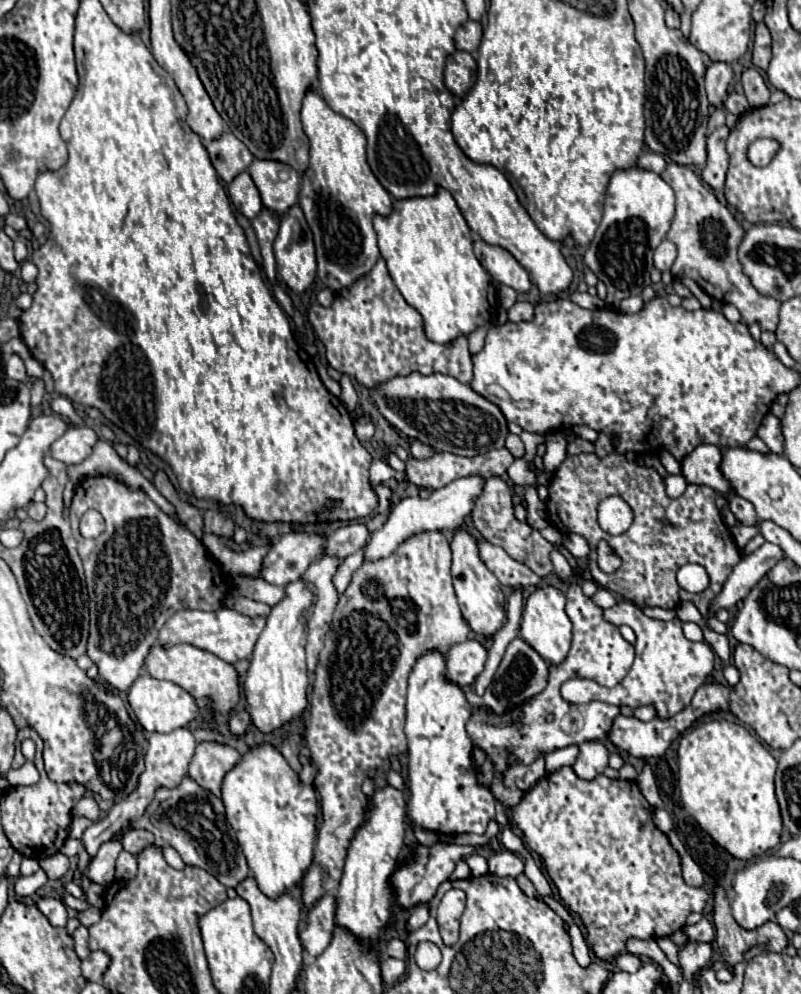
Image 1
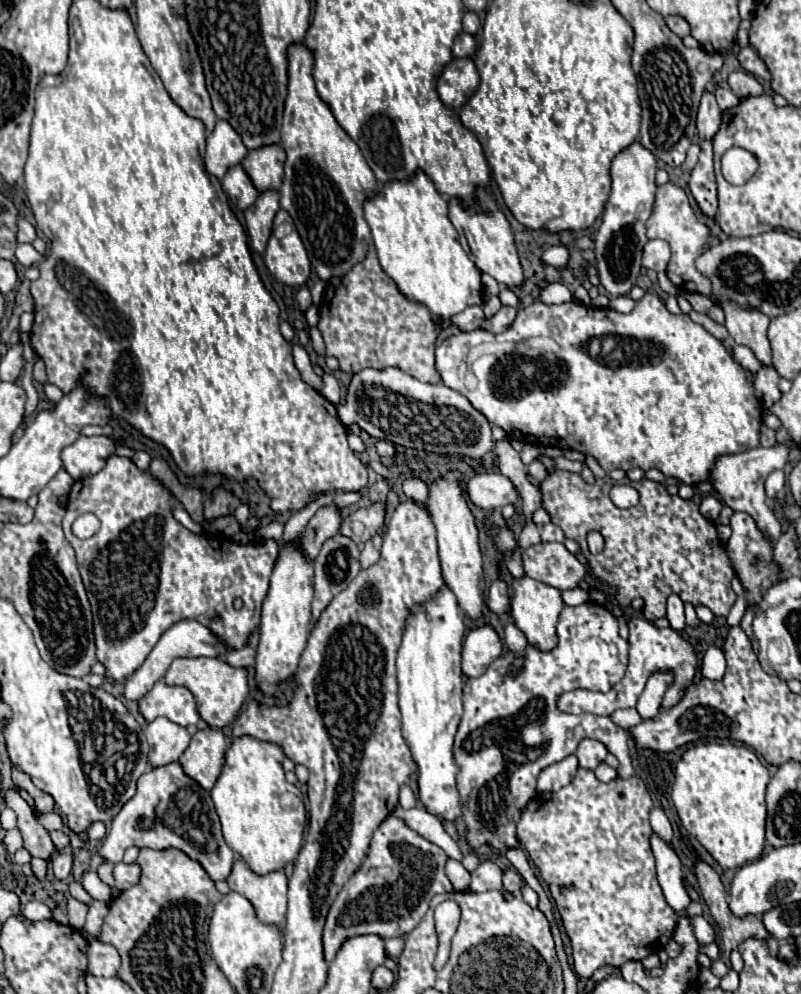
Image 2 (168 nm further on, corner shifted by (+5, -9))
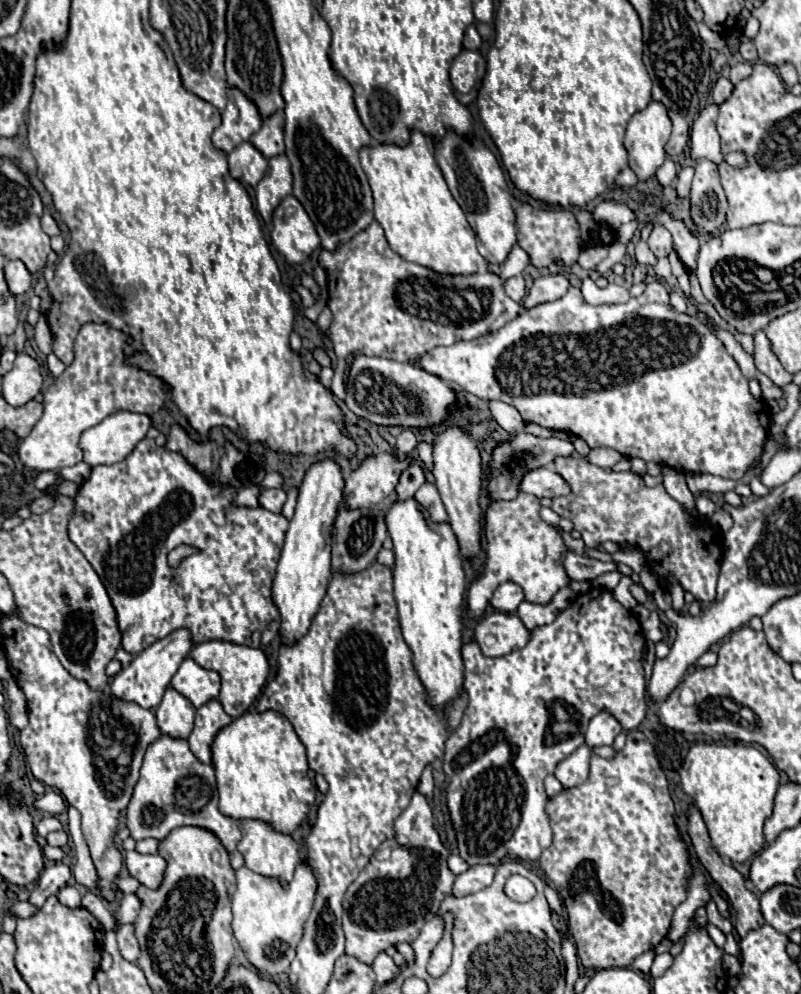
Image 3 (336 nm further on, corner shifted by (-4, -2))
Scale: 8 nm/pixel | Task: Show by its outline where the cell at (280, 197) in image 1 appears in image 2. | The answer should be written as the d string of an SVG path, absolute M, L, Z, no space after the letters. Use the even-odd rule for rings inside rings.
M275 143L275 147L257 147L255 151L249 151L241 165L245 167L253 185L259 191L267 191L281 187L283 163L285 151L281 143Z

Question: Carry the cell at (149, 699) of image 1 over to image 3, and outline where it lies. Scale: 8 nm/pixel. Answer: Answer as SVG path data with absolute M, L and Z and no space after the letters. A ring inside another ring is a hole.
M186 658L178 672L172 676L170 686L182 696L186 696L194 708L200 708L212 698L218 698L220 678L216 672L204 670L194 660Z

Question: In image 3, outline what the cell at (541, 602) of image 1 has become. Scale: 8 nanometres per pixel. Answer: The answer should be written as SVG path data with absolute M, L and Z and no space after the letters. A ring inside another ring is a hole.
M520 492L516 500L494 502L486 510L486 568L468 590L470 616L480 618L494 588L506 580L518 582L528 602L548 604L560 588L570 584L564 568L560 568L564 548L560 534L540 518L540 500L536 496Z

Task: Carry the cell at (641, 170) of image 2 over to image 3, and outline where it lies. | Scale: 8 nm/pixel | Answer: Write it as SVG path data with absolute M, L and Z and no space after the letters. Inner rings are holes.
M650 102L644 112L632 116L626 128L624 146L628 150L628 164L644 184L656 176L658 168L666 160L666 142L672 124L664 112L664 104Z

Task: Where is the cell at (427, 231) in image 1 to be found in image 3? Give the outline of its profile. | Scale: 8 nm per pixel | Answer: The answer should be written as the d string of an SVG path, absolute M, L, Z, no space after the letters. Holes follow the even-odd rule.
M412 132L406 148L362 148L360 160L374 194L376 220L384 228L390 248L400 258L450 276L488 272L488 262L476 250L476 234L452 198L432 148L420 132Z

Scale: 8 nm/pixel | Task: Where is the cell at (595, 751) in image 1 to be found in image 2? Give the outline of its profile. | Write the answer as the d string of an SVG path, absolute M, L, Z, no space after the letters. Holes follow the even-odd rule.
M581 739L575 751L579 759L579 767L587 767L587 769L595 769L605 759L607 753L609 753L607 747L597 739Z

